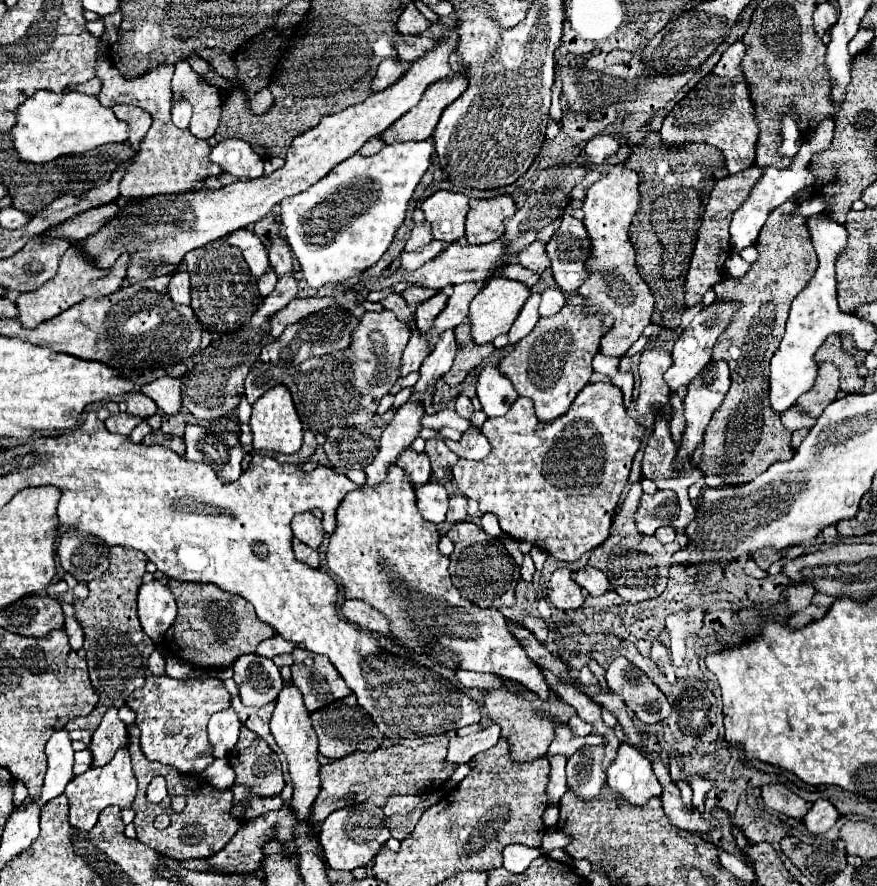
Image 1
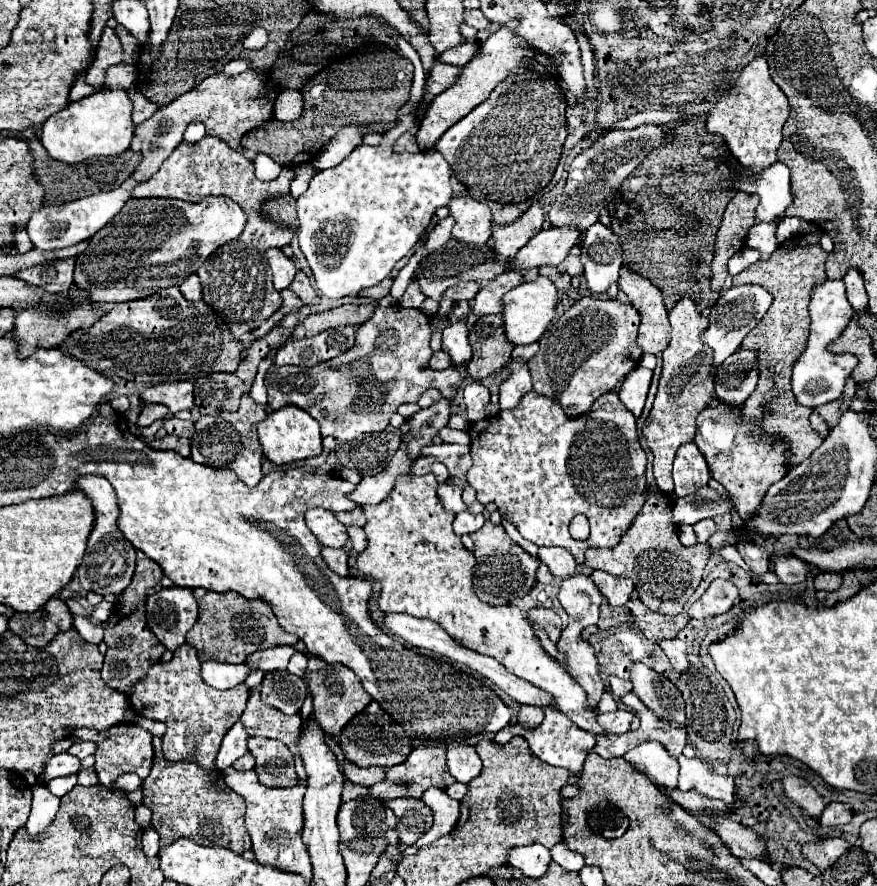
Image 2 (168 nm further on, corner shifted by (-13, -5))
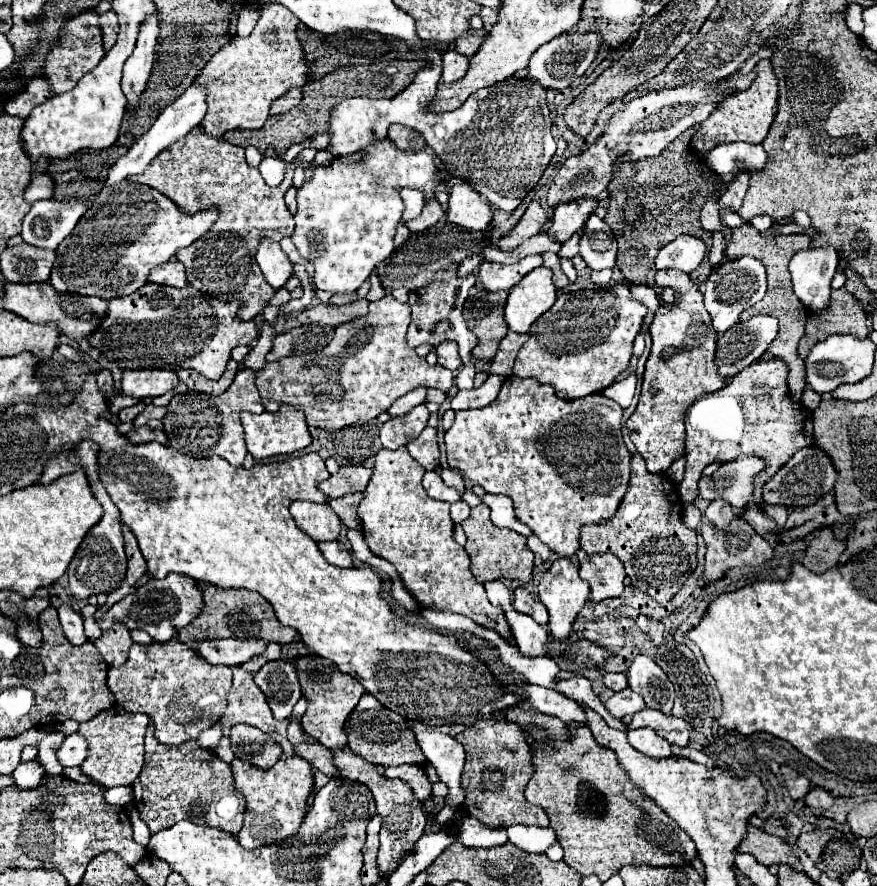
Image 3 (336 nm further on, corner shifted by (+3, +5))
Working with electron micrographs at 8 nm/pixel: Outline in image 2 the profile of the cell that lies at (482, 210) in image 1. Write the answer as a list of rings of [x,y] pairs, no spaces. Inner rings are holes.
[[[534,203],[524,217],[520,217],[512,225],[492,225],[492,241],[494,249],[502,259],[512,259],[518,249],[522,249],[536,233],[542,231],[544,223],[544,211],[540,203]]]

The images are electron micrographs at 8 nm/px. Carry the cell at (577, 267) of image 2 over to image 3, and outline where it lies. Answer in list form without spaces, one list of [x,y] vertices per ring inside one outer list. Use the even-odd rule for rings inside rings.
[[[576,233],[576,235],[572,235],[566,243],[562,243],[562,247],[560,247],[560,251],[558,251],[558,257],[570,259],[572,265],[576,267],[576,271],[582,271],[582,269],[586,267],[586,263],[584,263],[584,261],[580,259],[580,255],[578,255],[578,239],[580,239],[580,235]]]

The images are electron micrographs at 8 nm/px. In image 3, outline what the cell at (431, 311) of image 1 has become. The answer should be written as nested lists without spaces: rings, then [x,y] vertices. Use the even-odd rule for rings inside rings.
[[[444,339],[442,343],[436,345],[436,355],[438,355],[438,363],[446,369],[452,369],[456,371],[460,365],[462,365],[462,359],[460,359],[460,353],[458,353],[458,345],[450,339]]]

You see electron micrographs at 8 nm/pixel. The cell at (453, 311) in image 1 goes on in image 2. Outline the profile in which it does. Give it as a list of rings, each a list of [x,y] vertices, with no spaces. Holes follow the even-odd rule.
[[[508,271],[502,273],[498,277],[494,277],[492,281],[488,281],[482,291],[470,301],[472,313],[474,315],[492,315],[492,313],[500,313],[500,309],[504,309],[504,301],[502,297],[514,289],[516,285],[522,285],[526,281],[526,277],[518,271]]]

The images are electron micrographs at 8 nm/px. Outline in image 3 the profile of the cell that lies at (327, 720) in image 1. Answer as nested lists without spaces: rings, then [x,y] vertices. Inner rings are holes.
[[[364,693],[354,711],[348,715],[344,723],[344,735],[348,739],[346,747],[374,765],[402,765],[424,761],[424,753],[420,751],[416,737],[408,729],[408,721],[396,711],[378,703],[370,693]]]

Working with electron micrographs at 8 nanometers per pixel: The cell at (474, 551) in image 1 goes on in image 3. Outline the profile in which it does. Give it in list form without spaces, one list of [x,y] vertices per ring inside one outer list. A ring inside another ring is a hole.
[[[486,505],[472,507],[472,513],[468,519],[464,519],[462,529],[468,537],[464,549],[470,555],[470,571],[478,583],[498,581],[498,579],[516,579],[520,583],[528,583],[532,575],[532,561],[534,553],[526,547],[526,539],[510,529],[494,527],[490,521],[490,511]]]

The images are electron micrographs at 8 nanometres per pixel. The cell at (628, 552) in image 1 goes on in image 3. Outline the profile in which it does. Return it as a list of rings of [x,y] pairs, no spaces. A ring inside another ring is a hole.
[[[636,453],[632,457],[630,487],[616,511],[616,515],[602,525],[586,525],[580,531],[580,549],[588,555],[612,553],[626,569],[632,585],[662,607],[678,593],[690,573],[696,569],[696,531],[682,525],[682,501],[676,485],[666,475],[652,475],[644,459]]]

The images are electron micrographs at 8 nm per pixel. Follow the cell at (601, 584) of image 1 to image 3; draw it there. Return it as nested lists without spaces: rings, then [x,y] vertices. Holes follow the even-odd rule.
[[[578,551],[576,557],[580,561],[580,577],[590,583],[594,603],[622,595],[626,575],[624,565],[616,555],[586,555],[584,551]]]

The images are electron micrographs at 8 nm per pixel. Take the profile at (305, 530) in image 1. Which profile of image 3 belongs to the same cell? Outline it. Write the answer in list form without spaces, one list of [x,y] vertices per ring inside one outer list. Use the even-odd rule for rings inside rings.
[[[294,501],[290,505],[290,513],[296,525],[314,541],[334,541],[340,535],[342,521],[328,507],[328,503]]]

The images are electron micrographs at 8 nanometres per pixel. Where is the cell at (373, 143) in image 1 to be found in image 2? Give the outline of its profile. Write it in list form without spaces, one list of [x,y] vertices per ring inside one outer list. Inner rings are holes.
[[[404,133],[404,135],[396,141],[394,151],[398,151],[398,153],[404,153],[404,151],[408,151],[408,153],[420,153],[420,147],[416,145],[416,137],[414,137],[412,133]]]

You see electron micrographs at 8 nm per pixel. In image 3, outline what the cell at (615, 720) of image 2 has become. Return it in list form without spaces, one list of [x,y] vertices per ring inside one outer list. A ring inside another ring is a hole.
[[[622,689],[622,691],[614,693],[604,705],[606,705],[608,713],[612,717],[616,717],[616,719],[622,719],[624,715],[634,715],[636,711],[640,711],[640,709],[646,707],[644,701],[640,699],[640,695],[632,693],[630,689]]]

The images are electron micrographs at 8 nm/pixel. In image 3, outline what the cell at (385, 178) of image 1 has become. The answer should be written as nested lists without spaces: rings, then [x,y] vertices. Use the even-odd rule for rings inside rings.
[[[388,137],[376,139],[376,141],[372,141],[368,147],[360,149],[360,151],[356,151],[356,153],[352,153],[352,155],[336,157],[330,165],[316,165],[316,167],[312,169],[312,175],[310,175],[308,179],[304,179],[302,187],[298,187],[298,191],[296,191],[296,205],[298,205],[298,209],[296,209],[296,213],[294,213],[296,227],[294,227],[294,233],[292,233],[292,241],[294,241],[296,249],[298,249],[298,253],[300,253],[306,261],[310,261],[310,263],[314,265],[312,283],[316,285],[316,289],[330,291],[330,293],[350,293],[350,291],[358,289],[358,287],[370,277],[372,269],[374,269],[378,263],[382,263],[382,261],[392,253],[392,249],[394,249],[392,239],[394,239],[394,233],[396,233],[396,225],[398,225],[398,221],[400,221],[400,217],[402,217],[402,213],[404,213],[404,203],[402,203],[402,199],[400,199],[400,189],[410,187],[410,189],[420,191],[426,199],[432,197],[432,195],[436,193],[438,185],[440,185],[440,181],[436,179],[436,169],[438,169],[438,167],[436,167],[436,163],[434,163],[434,155],[432,155],[430,149],[424,149],[424,151],[402,151],[402,149],[398,149],[396,143],[392,143]]]

